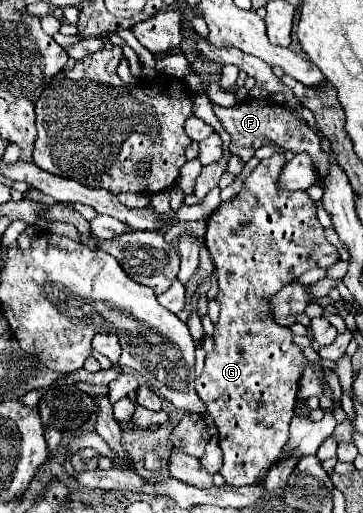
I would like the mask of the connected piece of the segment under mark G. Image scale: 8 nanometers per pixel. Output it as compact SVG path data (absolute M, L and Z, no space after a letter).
M283 153L263 159L245 179L241 193L233 201L221 203L219 209L213 211L205 233L205 245L215 261L219 279L217 301L221 315L213 335L215 347L205 355L205 369L195 381L195 391L205 403L219 431L219 447L223 451L223 467L219 473L227 485L235 487L253 485L257 477L263 479L263 475L267 475L269 461L281 455L281 449L289 439L289 421L295 413L297 381L301 379L303 365L307 363L301 349L293 343L291 329L281 329L281 325L273 325L273 321L269 321L267 297L313 267L327 269L339 261L337 249L327 243L323 227L317 221L315 201L311 201L305 191L289 193L277 189L277 173L281 173L281 165L285 165Z

